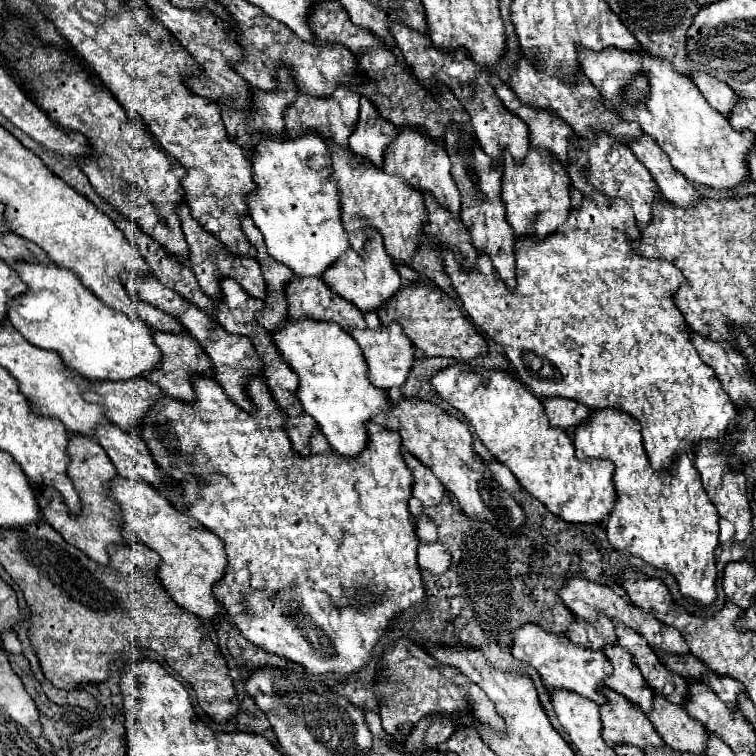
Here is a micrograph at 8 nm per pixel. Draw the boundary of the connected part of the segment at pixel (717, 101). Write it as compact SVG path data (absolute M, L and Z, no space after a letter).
M694 72L692 74L692 80L694 84L698 86L698 90L704 94L704 98L708 100L708 104L712 108L716 108L722 116L730 116L732 108L734 108L734 102L738 100L738 94L732 92L728 88L728 84L720 82L718 78L706 74L706 72Z

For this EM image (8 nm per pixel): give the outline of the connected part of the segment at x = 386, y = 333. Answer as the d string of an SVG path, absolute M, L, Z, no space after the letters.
M390 324L390 326L380 326L376 330L370 328L354 328L350 336L358 342L362 356L368 364L368 378L374 386L380 386L382 390L388 390L392 386L402 386L408 378L408 372L414 362L414 346L412 342L402 334L400 324Z

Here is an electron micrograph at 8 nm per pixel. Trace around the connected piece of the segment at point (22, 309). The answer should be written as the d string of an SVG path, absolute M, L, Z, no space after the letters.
M14 260L12 268L26 282L28 290L8 300L8 320L34 346L58 350L64 364L88 380L130 380L138 374L152 372L162 354L152 340L152 330L130 320L122 312L102 304L78 276L56 264Z

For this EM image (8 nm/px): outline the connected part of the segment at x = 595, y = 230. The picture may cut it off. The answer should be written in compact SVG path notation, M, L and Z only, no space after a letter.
M592 192L588 196L582 198L580 208L572 208L570 216L566 220L566 224L562 224L562 228L558 228L558 232L554 232L554 236L546 236L546 240L540 240L538 244L526 244L526 240L516 240L514 246L514 254L516 254L516 288L506 288L506 284L498 278L498 274L494 272L492 262L488 260L488 256L484 252L478 252L476 262L472 264L470 270L464 270L462 262L458 262L452 254L452 250L448 246L440 248L442 254L442 264L444 270L448 274L448 278L452 280L452 286L456 290L456 294L460 296L470 320L484 332L488 334L496 344L502 346L504 354L508 356L508 360L512 362L518 378L538 396L538 398L570 398L576 402L586 404L592 410L600 410L600 408L622 408L624 412L628 412L630 416L634 416L640 426L642 426L642 438L644 438L644 448L648 452L650 464L654 470L668 470L672 466L674 454L676 450L686 450L688 454L694 452L698 440L720 440L726 438L728 426L732 426L736 422L736 410L734 404L730 400L730 396L722 390L720 380L716 378L714 370L704 364L698 356L698 352L694 350L692 342L690 342L690 332L686 328L686 320L682 318L682 312L676 308L676 304L672 302L672 294L678 290L678 286L684 282L682 280L682 272L666 262L666 260L648 260L644 256L638 256L632 248L630 242L638 242L634 240L638 226L634 220L634 212L630 208L630 204L622 198L610 198L602 192Z

